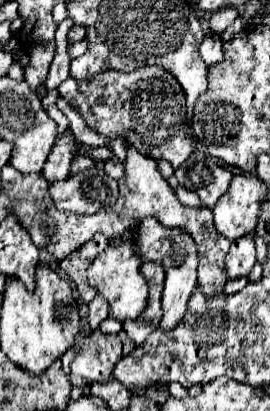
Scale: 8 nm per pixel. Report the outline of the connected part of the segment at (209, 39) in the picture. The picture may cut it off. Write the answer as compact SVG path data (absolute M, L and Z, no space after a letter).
M210 34L210 36L206 36L204 40L202 40L202 46L200 46L200 56L202 56L202 60L208 64L208 66L212 66L212 64L216 64L216 62L220 62L222 58L224 58L224 48L222 48L222 40L220 40L220 36L214 36L214 34Z

